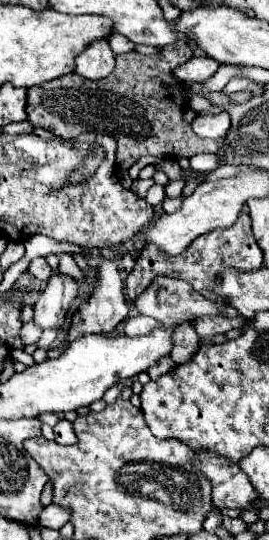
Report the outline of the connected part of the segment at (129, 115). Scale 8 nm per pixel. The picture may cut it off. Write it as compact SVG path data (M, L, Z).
M179 39L155 57L137 51L117 55L115 71L99 81L89 81L69 73L51 83L29 87L25 107L27 121L65 139L79 137L81 133L113 135L119 145L117 165L121 169L129 169L143 155L189 159L199 153L217 153L217 143L213 139L199 139L191 125L183 121L185 99L171 69L185 63L191 55L189 45Z

